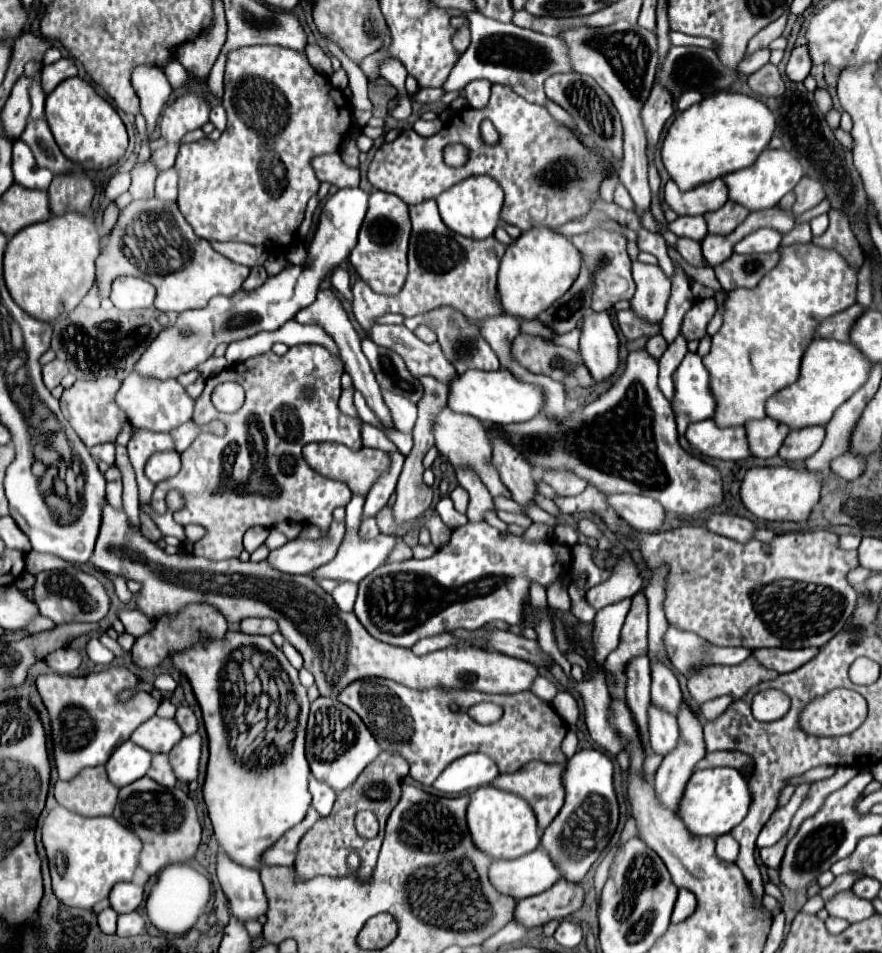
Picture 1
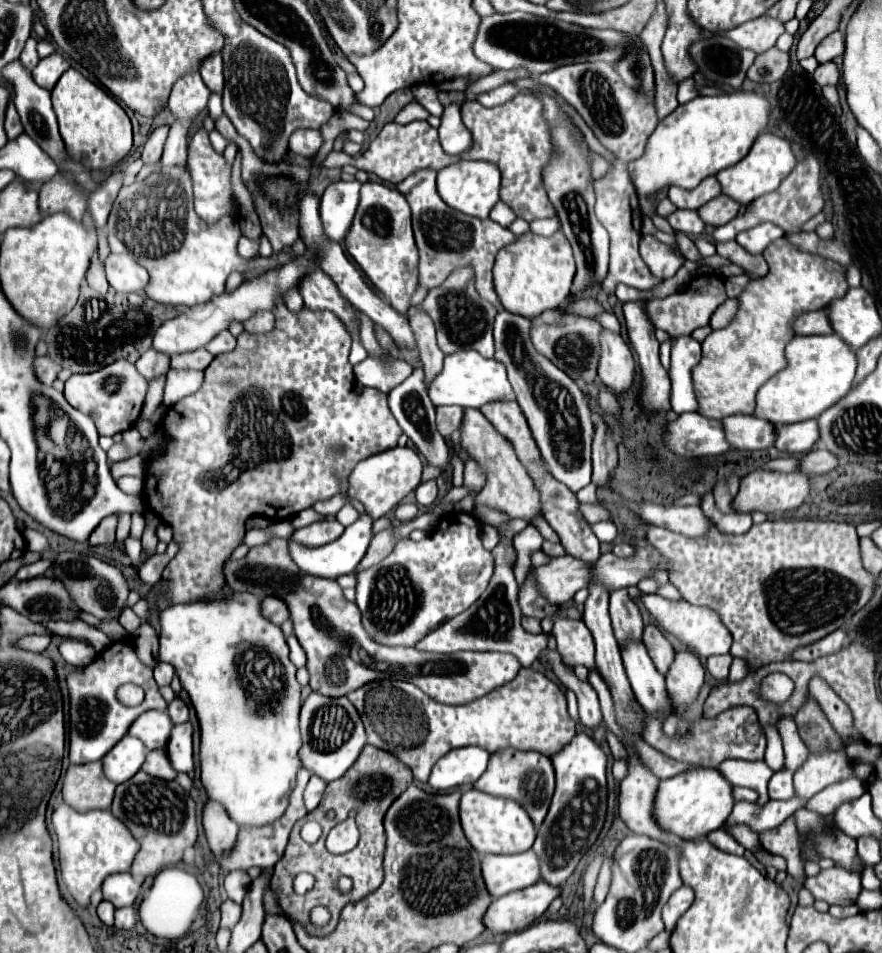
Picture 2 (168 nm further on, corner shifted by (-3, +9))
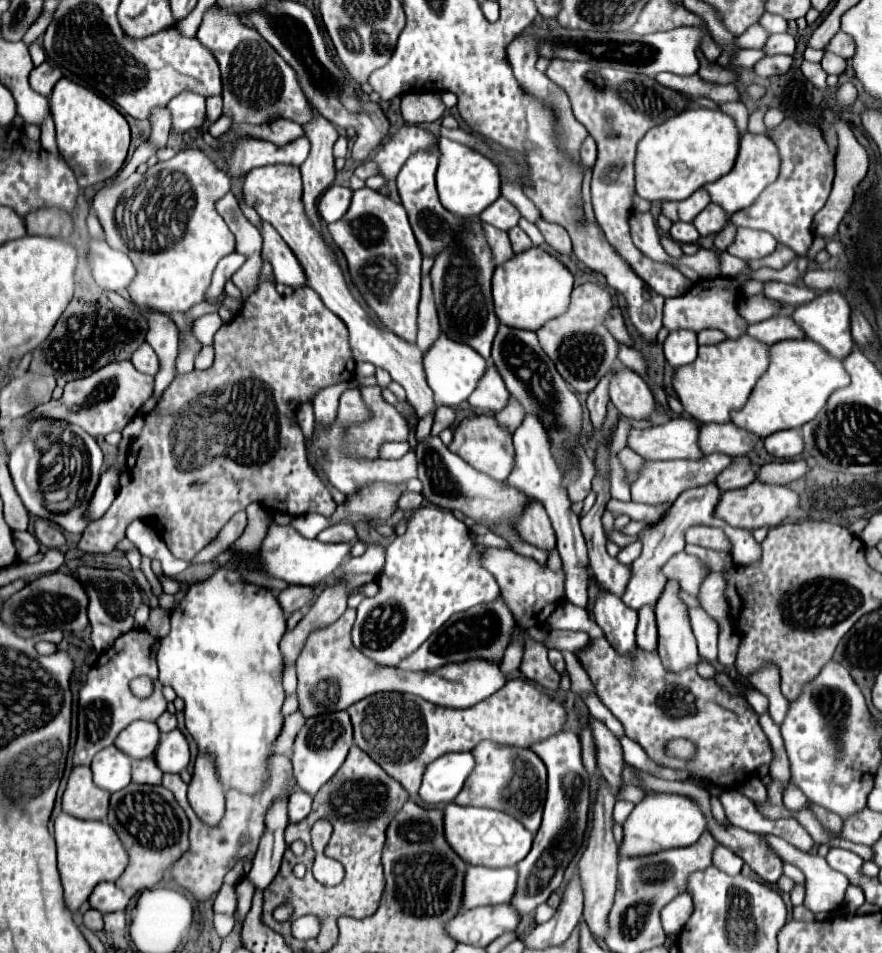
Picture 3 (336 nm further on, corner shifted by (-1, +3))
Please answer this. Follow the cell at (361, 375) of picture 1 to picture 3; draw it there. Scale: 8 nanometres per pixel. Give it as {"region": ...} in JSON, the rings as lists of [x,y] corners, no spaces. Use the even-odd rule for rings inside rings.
{"region":[[[260,221],[260,233],[264,239],[262,259],[270,261],[272,269],[274,269],[276,283],[284,283],[284,285],[294,287],[294,289],[304,287],[306,277],[304,277],[302,265],[298,263],[292,249],[284,243],[284,239],[278,235],[278,231],[274,227],[270,227],[270,223]]]}

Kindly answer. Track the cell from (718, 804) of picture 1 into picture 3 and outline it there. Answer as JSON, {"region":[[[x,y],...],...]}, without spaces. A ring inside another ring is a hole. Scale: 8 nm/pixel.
{"region":[[[672,793],[648,795],[632,809],[628,819],[624,821],[624,839],[618,847],[618,853],[620,857],[636,857],[676,847],[688,847],[698,841],[704,829],[706,817],[698,809],[698,805],[694,805],[694,801],[690,801],[688,797]]]}

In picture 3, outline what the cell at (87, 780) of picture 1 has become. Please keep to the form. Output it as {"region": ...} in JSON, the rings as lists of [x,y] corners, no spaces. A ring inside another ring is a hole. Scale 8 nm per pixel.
{"region":[[[78,765],[68,777],[66,791],[62,795],[62,811],[76,819],[106,821],[110,793],[96,787],[90,767]]]}

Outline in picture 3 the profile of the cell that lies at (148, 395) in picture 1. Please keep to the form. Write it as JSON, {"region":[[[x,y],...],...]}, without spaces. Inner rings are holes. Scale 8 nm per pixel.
{"region":[[[142,343],[134,353],[132,353],[132,365],[146,373],[146,375],[156,375],[158,371],[158,357],[154,353],[154,349],[148,343]]]}

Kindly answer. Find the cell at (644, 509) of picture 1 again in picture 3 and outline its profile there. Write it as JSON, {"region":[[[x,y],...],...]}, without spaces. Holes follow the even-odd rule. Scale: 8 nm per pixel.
{"region":[[[690,527],[686,531],[686,543],[696,543],[714,551],[732,551],[730,549],[730,541],[726,541],[726,533],[722,533],[722,529],[718,527]]]}

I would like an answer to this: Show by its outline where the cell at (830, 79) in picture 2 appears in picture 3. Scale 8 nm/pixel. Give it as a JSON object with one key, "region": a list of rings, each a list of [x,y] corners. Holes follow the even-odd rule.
{"region":[[[824,49],[824,57],[822,57],[822,69],[828,73],[828,75],[842,75],[844,69],[846,69],[846,59]]]}

